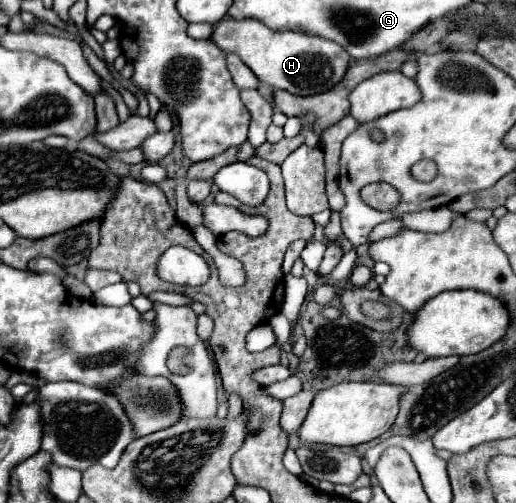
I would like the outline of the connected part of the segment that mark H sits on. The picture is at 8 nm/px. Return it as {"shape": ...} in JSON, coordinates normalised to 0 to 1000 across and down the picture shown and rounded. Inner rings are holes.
{"shape":[[[436,34],[421,46],[409,78],[424,97],[455,105],[498,149],[506,165],[529,169],[533,177],[552,177],[568,189],[610,189],[638,181],[665,157],[680,117],[676,105],[661,97],[661,89],[638,78],[583,62],[525,62],[506,42],[490,38],[459,42]]]}

